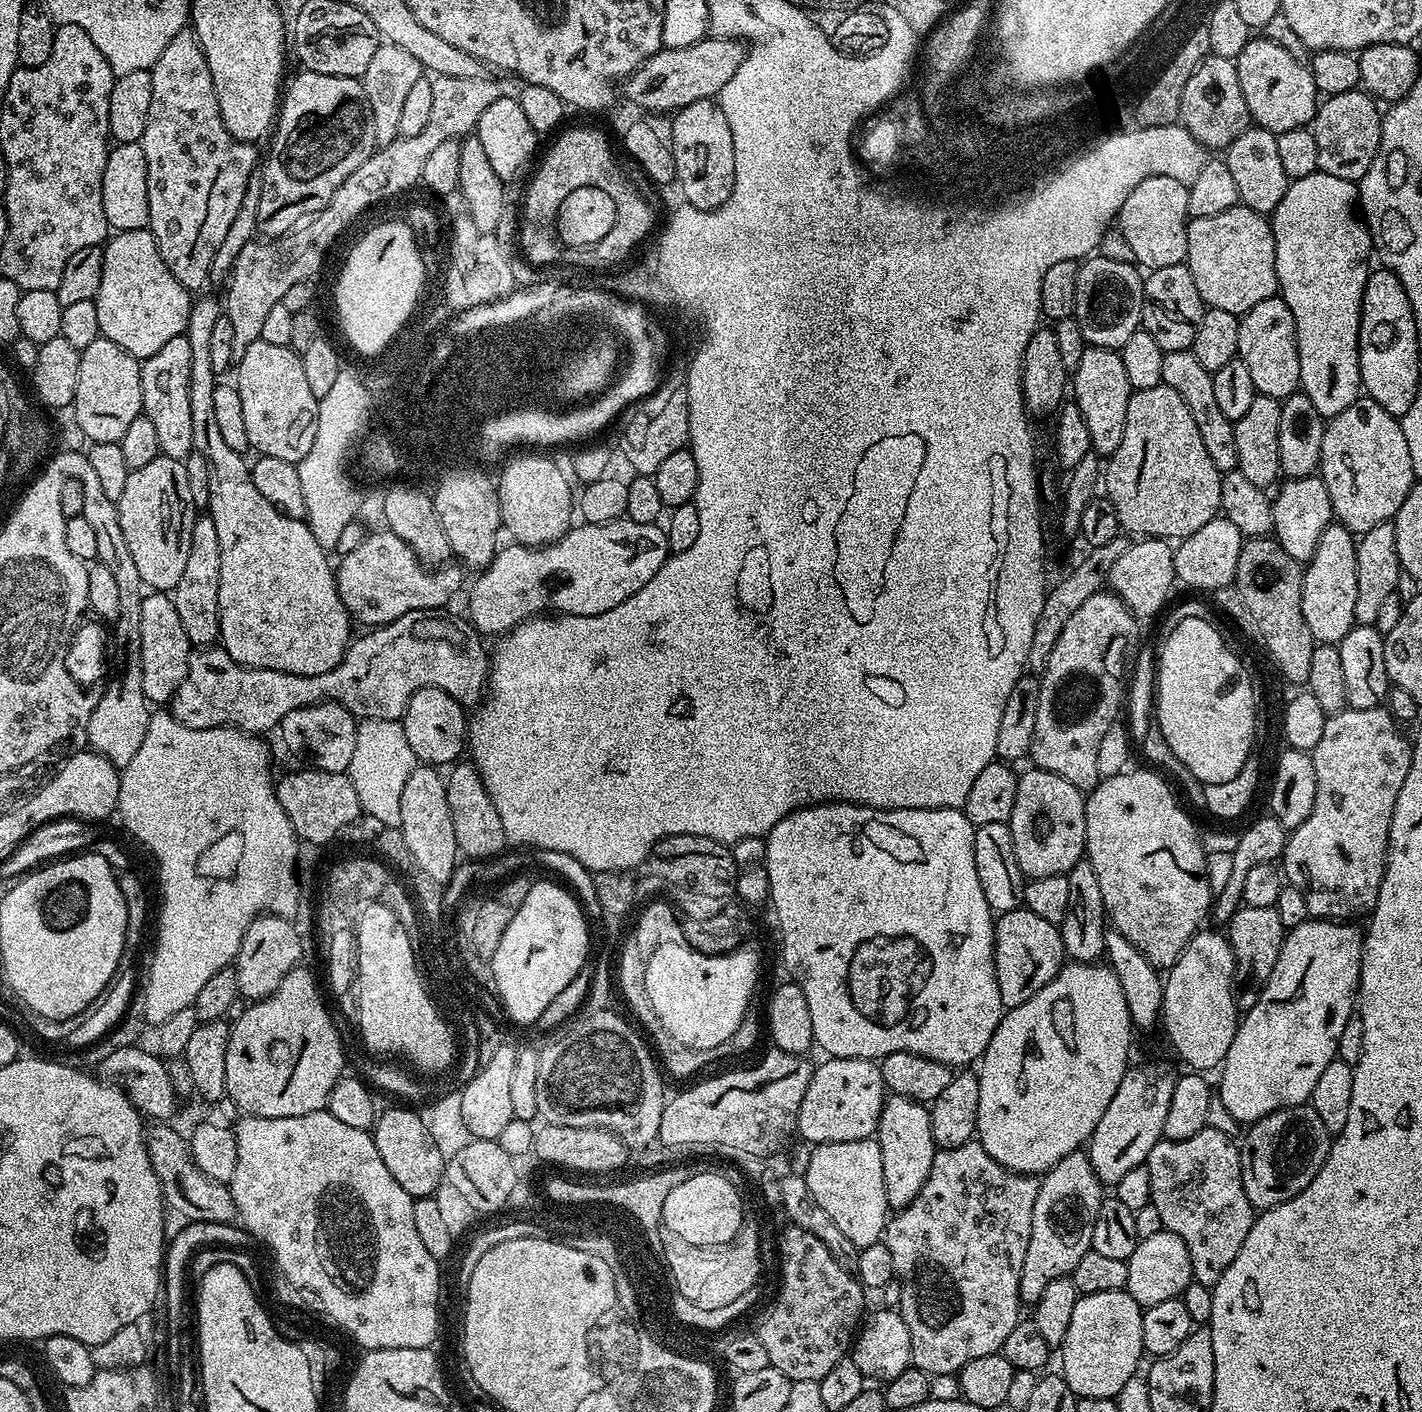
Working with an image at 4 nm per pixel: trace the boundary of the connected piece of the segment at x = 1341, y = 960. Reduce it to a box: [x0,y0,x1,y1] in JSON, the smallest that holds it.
[1218,918,1365,1125]

